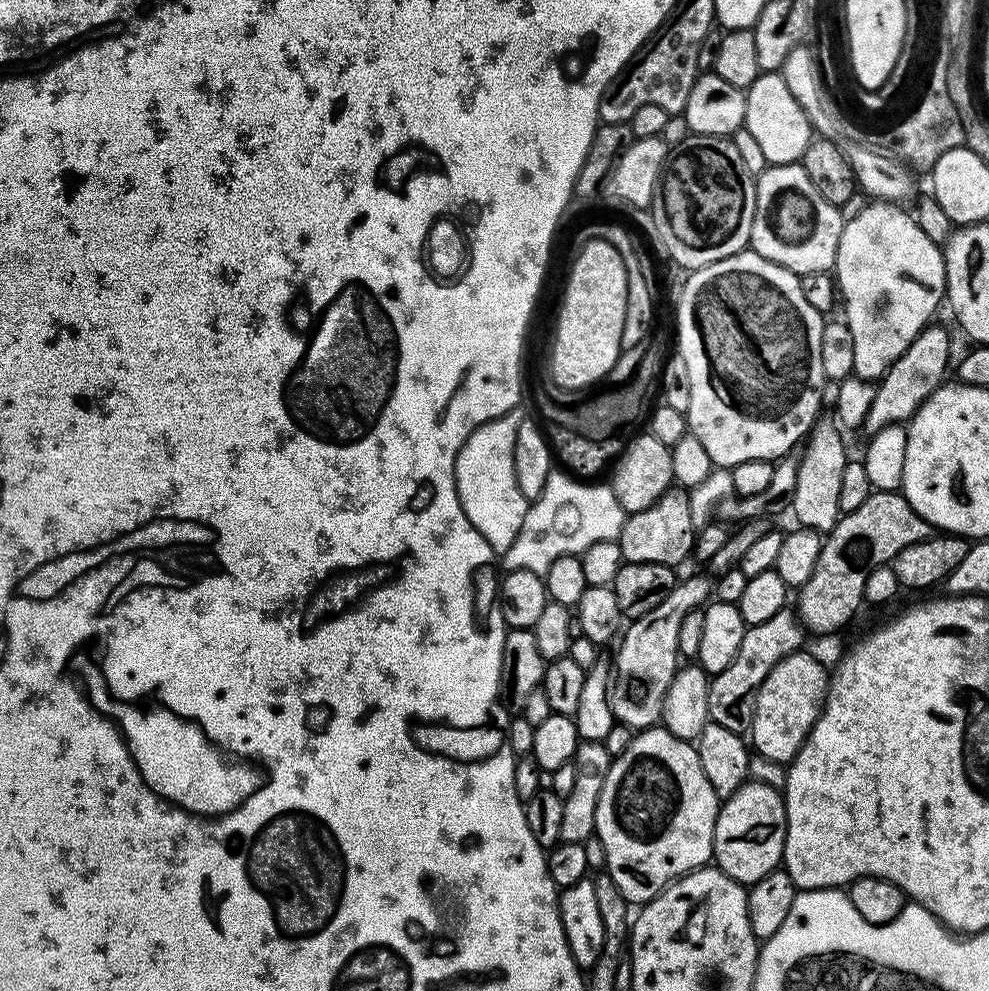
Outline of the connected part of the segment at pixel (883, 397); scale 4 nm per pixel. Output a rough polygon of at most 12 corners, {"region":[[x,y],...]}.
{"region":[[923,328],[875,385],[862,425],[904,424],[945,383],[952,340]]}

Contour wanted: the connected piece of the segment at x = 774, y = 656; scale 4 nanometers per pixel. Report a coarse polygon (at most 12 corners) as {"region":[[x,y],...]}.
{"region":[[791,607],[747,625],[708,681],[708,719],[747,733],[766,674],[805,647]]}

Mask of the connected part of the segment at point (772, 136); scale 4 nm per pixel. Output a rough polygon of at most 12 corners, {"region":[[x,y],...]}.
{"region":[[779,71],[746,89],[769,165],[803,161],[814,129]]}

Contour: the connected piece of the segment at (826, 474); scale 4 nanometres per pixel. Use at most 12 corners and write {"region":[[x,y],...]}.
{"region":[[821,419],[800,452],[790,512],[827,534],[842,515],[850,461],[841,429]]}

